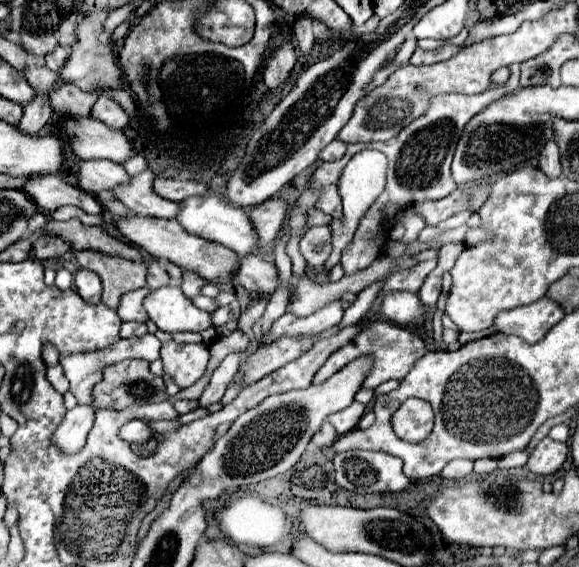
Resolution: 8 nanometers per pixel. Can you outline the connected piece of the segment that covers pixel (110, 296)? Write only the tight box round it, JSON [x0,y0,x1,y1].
[76,252,146,310]

